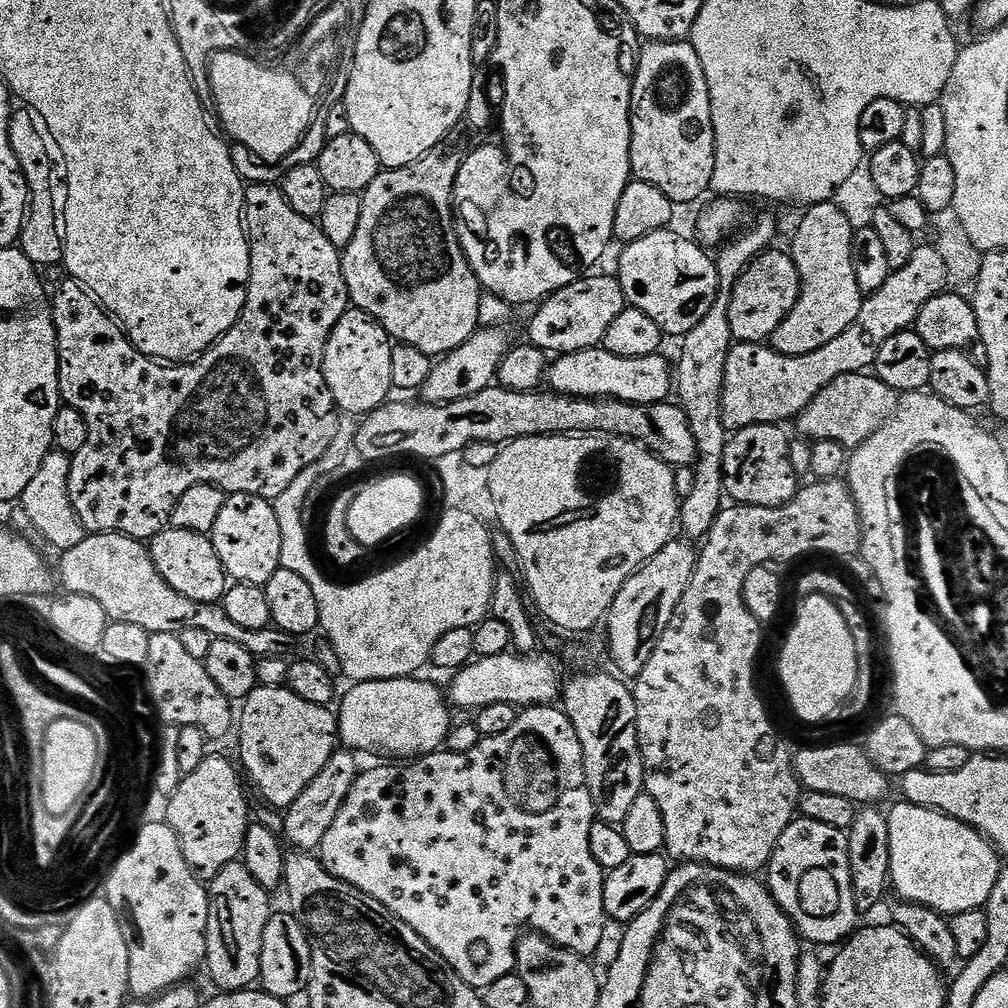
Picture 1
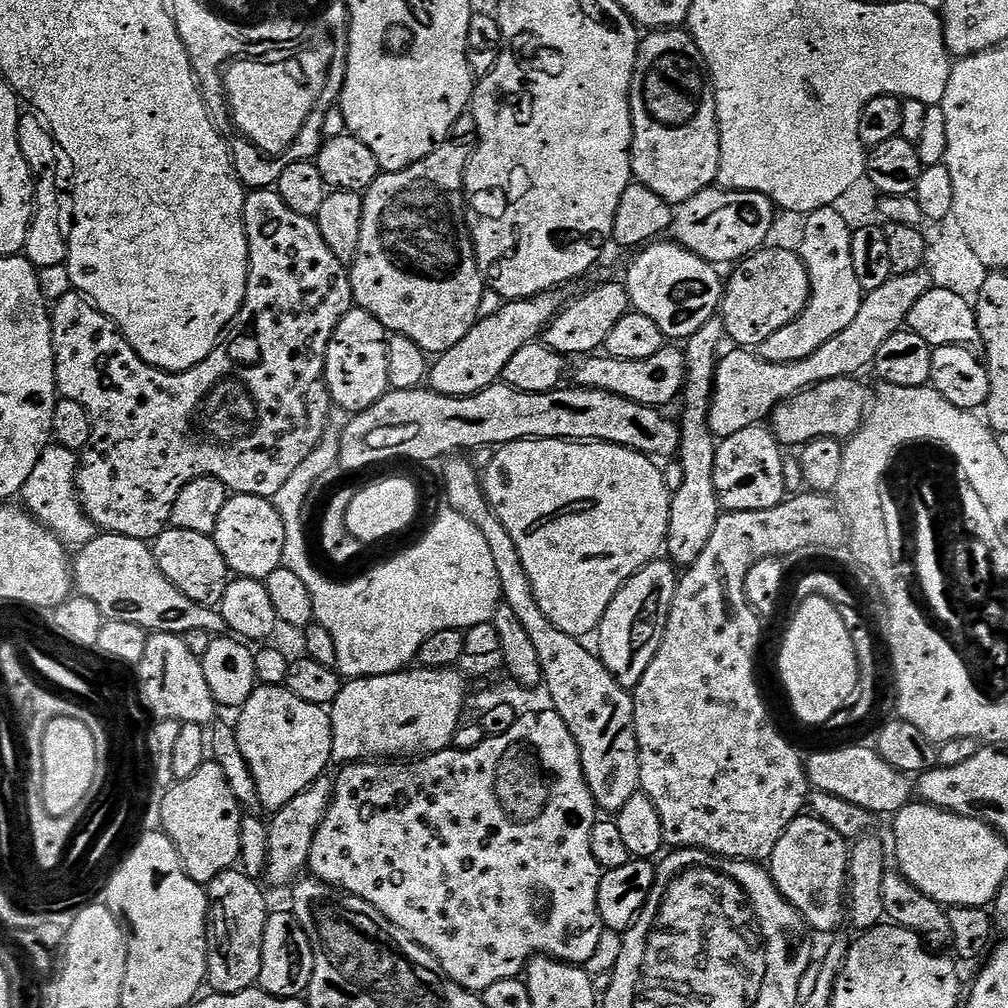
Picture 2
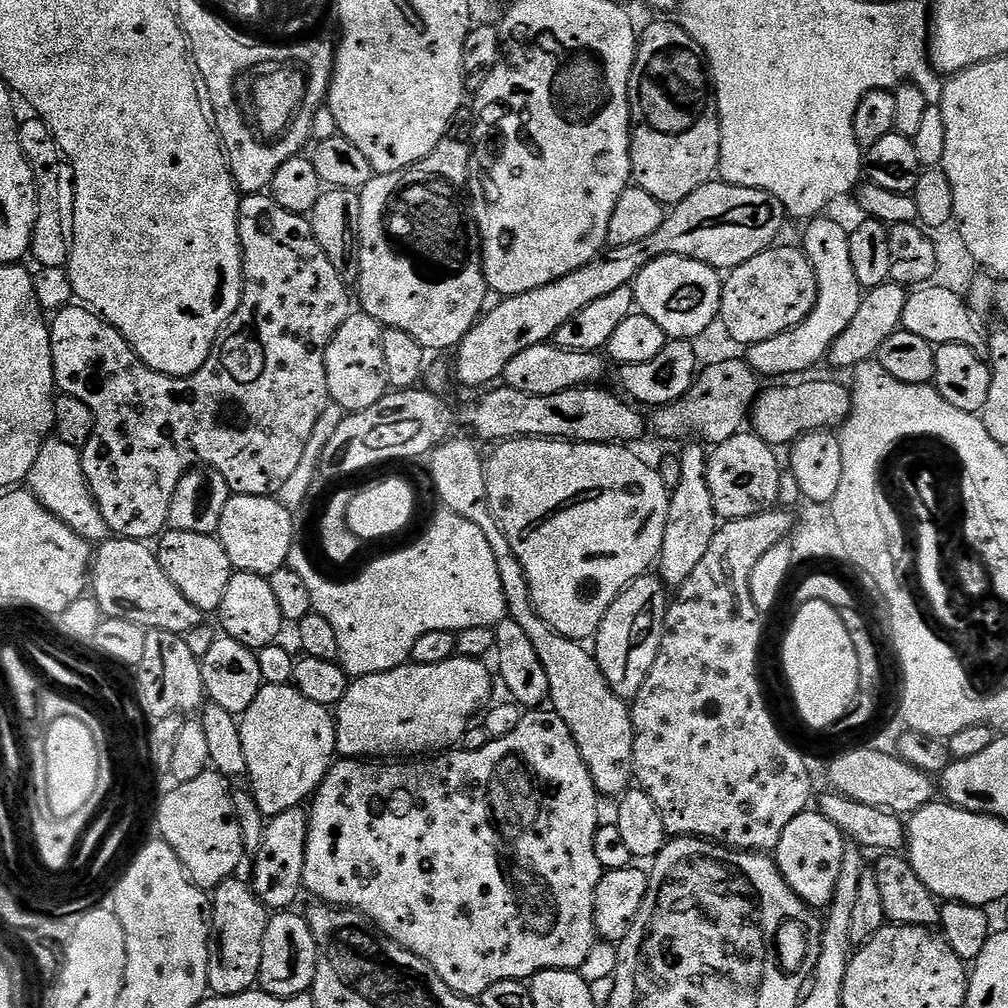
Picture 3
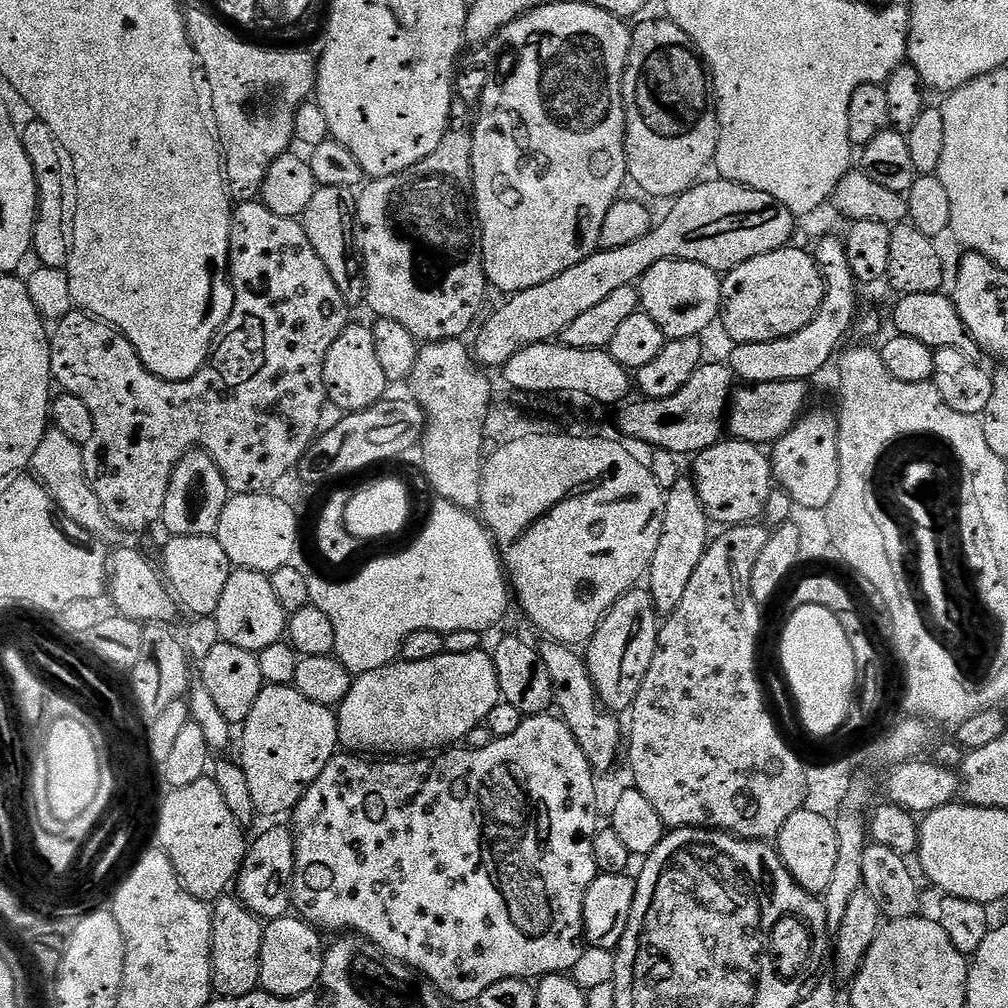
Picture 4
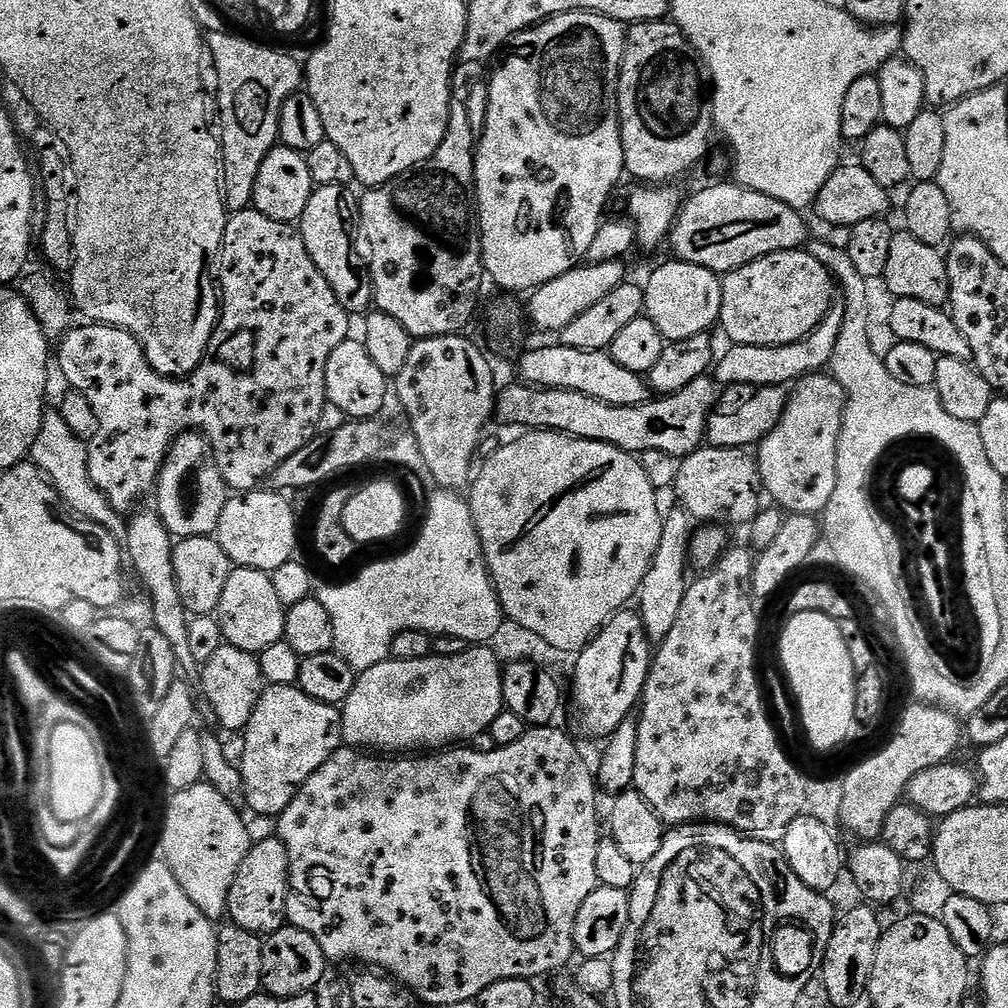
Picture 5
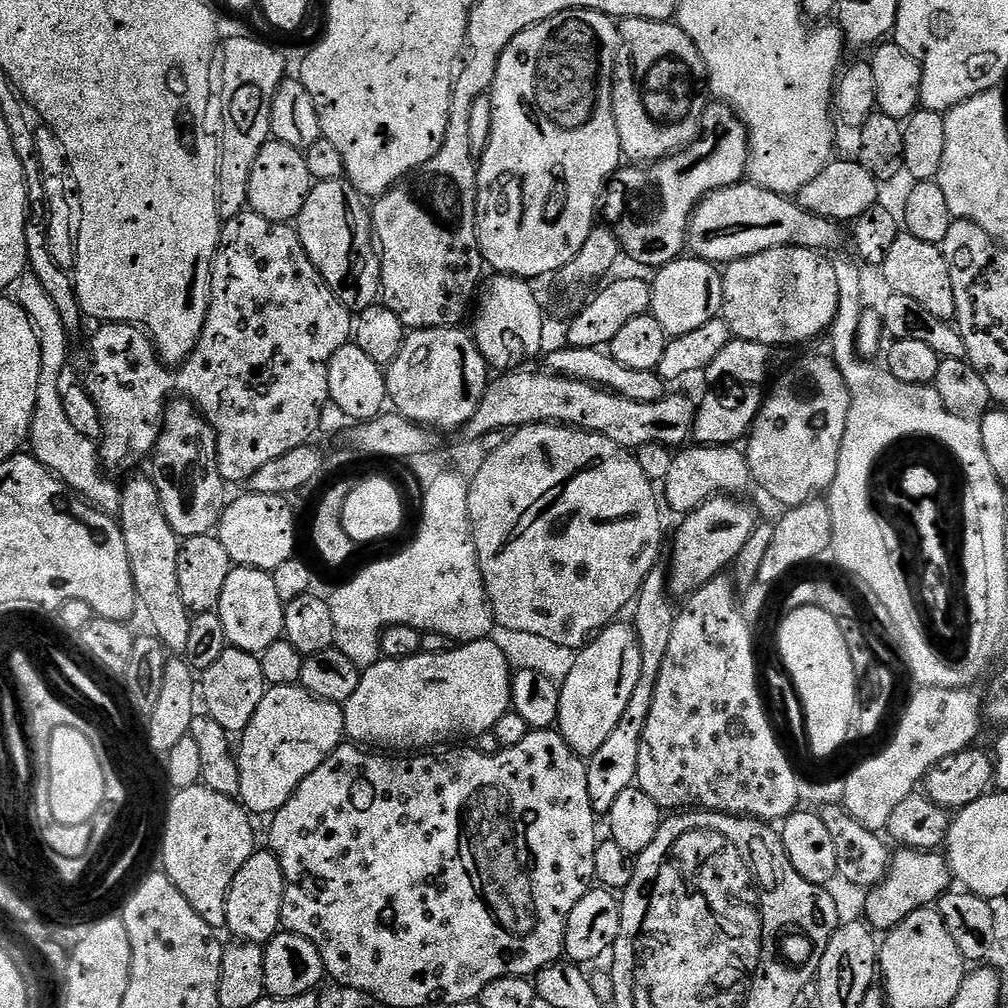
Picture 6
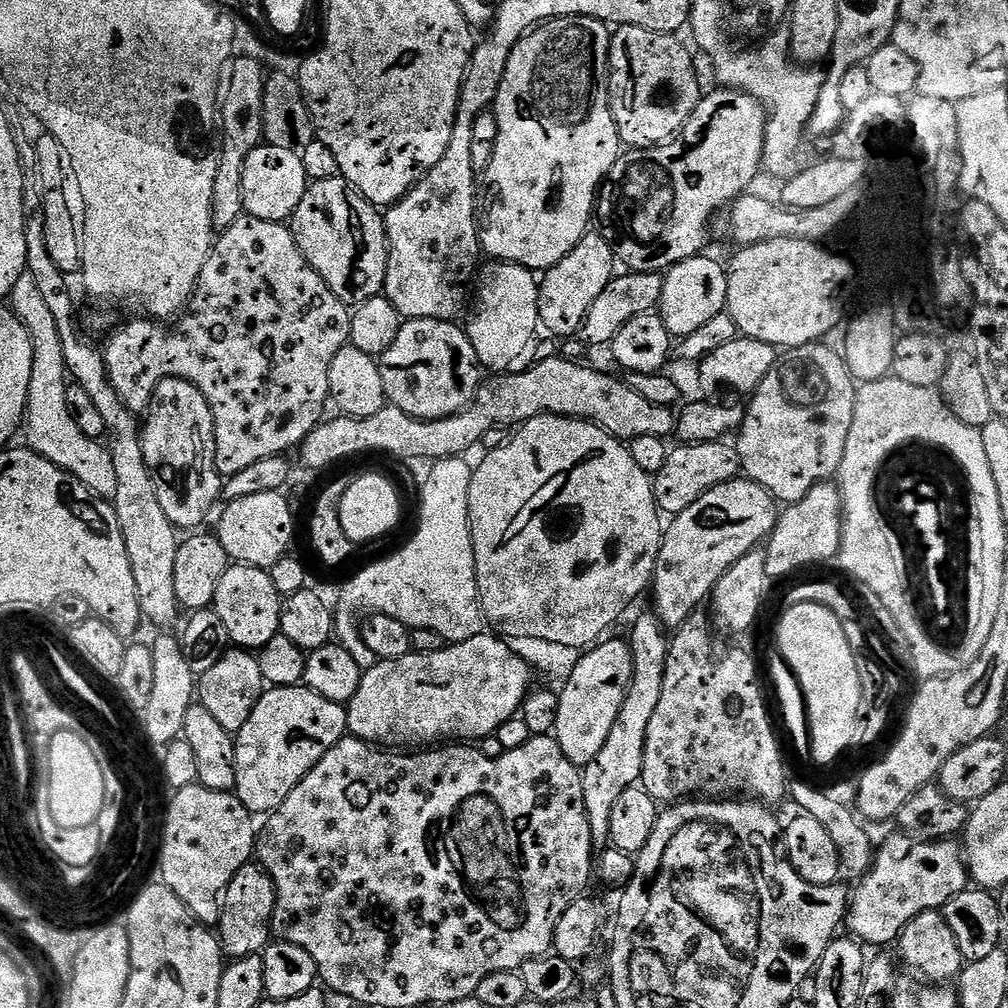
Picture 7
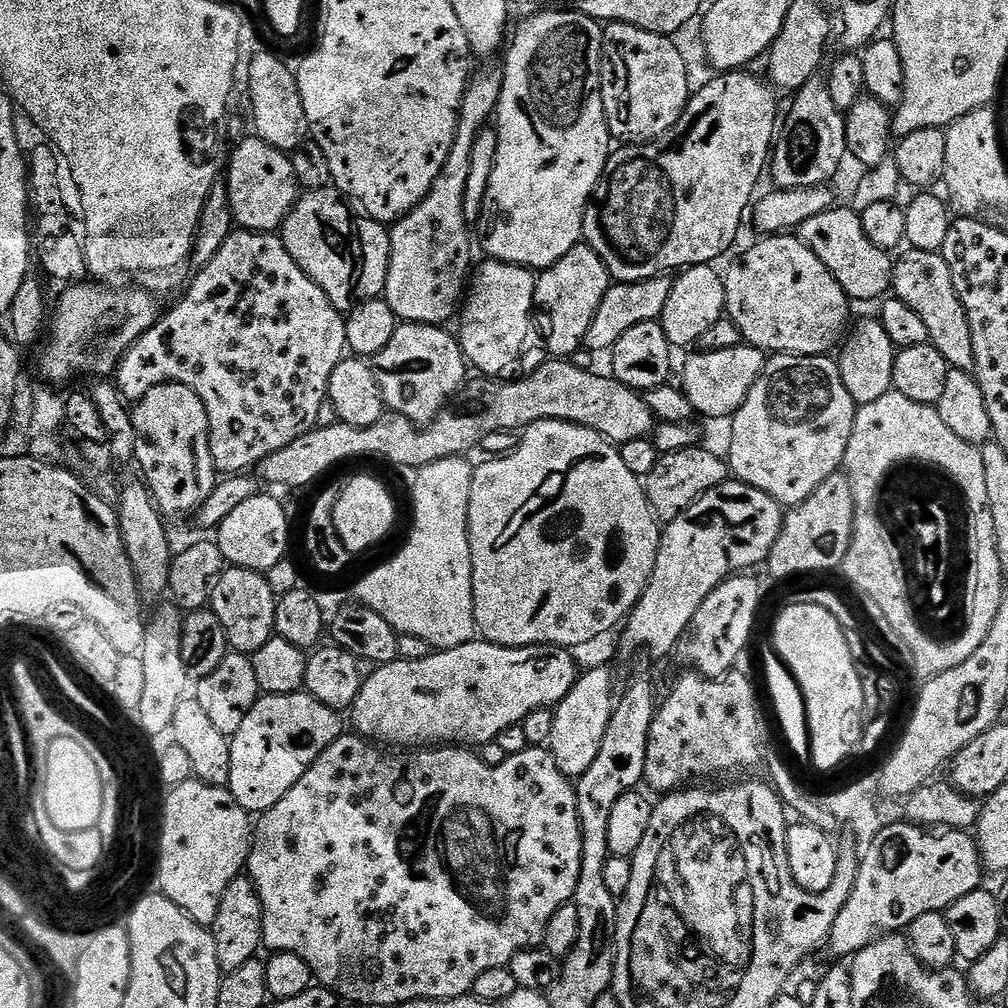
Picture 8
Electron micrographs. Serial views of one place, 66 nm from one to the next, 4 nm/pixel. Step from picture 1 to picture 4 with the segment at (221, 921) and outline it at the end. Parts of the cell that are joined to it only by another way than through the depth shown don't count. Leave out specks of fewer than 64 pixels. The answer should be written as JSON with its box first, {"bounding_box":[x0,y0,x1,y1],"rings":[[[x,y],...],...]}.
{"bounding_box":[212,894,265,998],"rings":[[[225,894],[212,908],[212,986],[220,998],[238,998],[257,991],[265,925],[235,894]]]}

